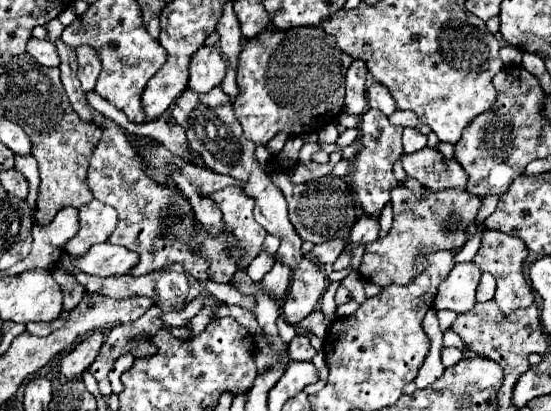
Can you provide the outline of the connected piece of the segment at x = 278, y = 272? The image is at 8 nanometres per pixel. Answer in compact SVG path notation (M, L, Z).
M276 259L272 271L260 281L262 289L268 291L268 295L272 299L284 299L286 293L288 293L288 287L290 287L290 267L284 265L280 259Z

